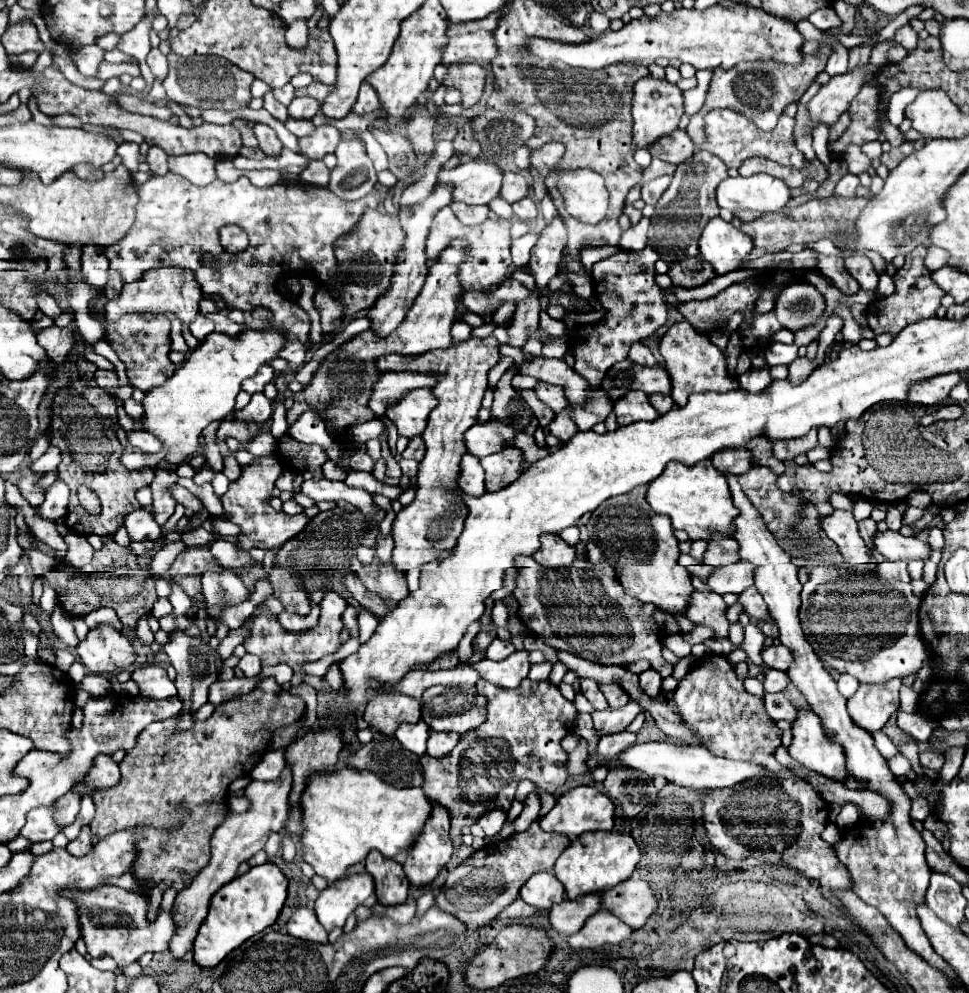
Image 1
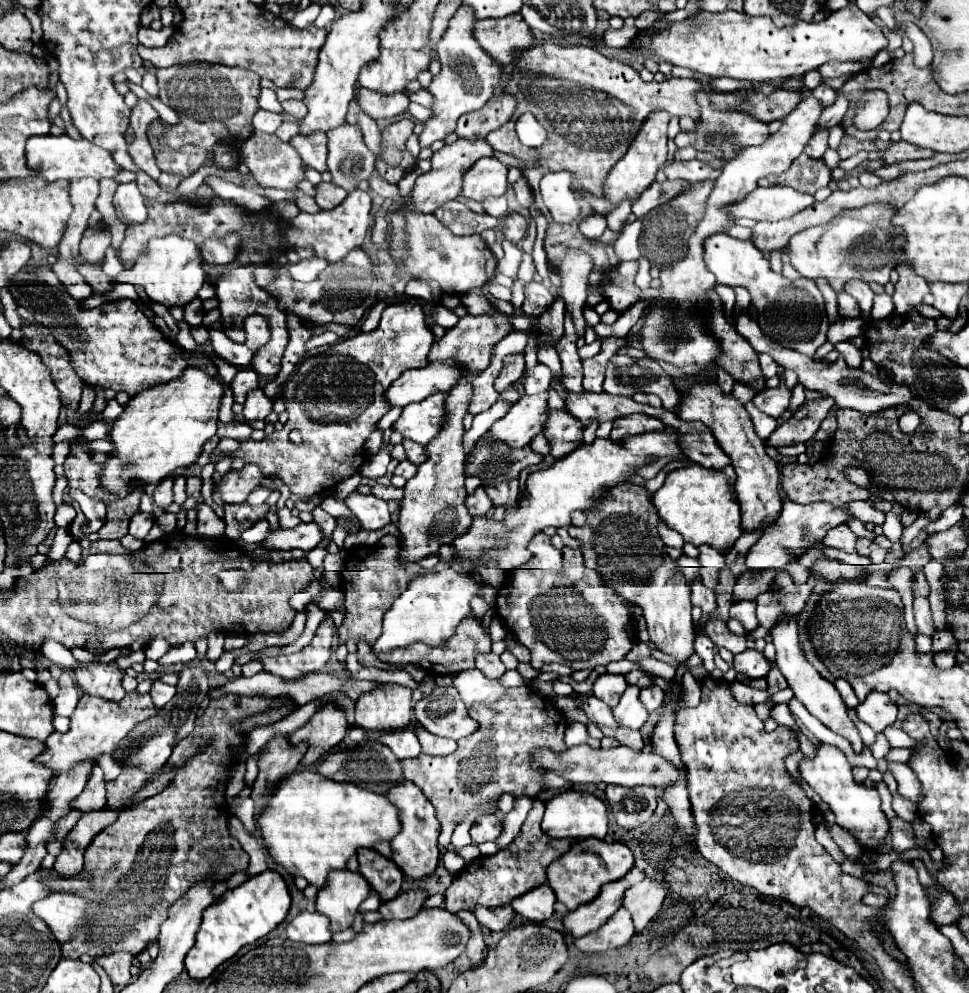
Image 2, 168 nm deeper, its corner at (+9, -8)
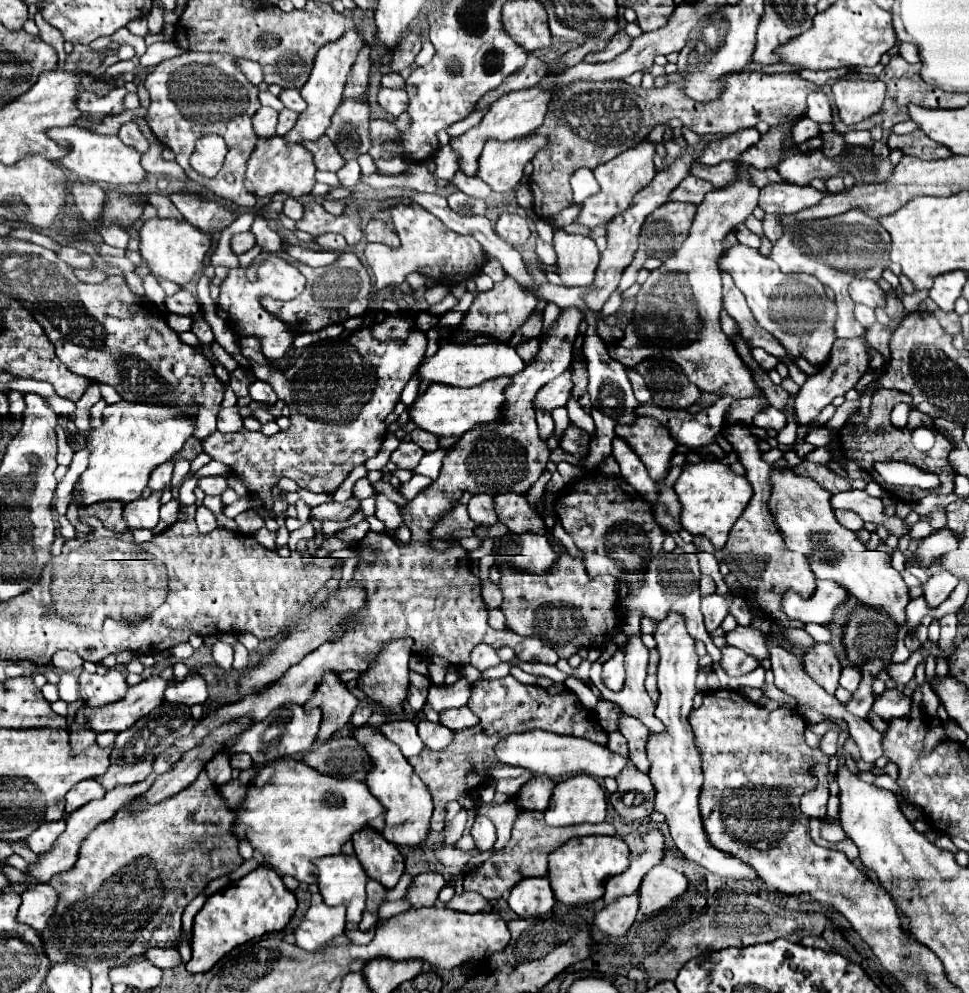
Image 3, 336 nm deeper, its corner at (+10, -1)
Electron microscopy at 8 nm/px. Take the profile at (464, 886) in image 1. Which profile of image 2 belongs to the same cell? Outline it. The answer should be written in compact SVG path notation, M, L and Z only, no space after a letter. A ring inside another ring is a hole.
M536 798L526 822L522 824L518 838L510 846L498 850L494 856L480 856L470 864L466 864L466 868L454 876L452 884L444 894L444 910L456 914L460 910L474 910L476 906L486 908L506 906L516 896L522 896L528 890L544 884L546 866L556 858L560 858L564 852L568 852L570 842L556 842L548 838L540 828L542 814L544 814L544 802Z

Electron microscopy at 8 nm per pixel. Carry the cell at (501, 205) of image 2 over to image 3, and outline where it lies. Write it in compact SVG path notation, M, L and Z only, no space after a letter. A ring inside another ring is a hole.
M463 171L455 173L453 183L457 185L459 191L463 191L463 193L467 193L467 195L472 197L479 197L479 199L487 199L489 193L491 193L491 189L487 187L485 181L481 181L479 177L469 177Z

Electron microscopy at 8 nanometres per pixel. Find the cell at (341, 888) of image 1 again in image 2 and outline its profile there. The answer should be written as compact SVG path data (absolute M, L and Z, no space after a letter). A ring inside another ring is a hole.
M332 870L328 882L316 896L316 912L328 916L330 932L348 928L360 902L370 894L370 884L358 872Z

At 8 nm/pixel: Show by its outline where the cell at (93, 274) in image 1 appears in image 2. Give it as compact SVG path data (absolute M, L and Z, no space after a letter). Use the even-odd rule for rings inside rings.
M104 224L86 230L80 242L80 256L86 264L102 264L104 250L110 246L110 232Z

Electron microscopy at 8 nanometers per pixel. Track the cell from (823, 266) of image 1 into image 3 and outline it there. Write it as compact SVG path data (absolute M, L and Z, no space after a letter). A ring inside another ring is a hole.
M855 305L855 317L857 321L867 329L871 327L877 319L875 319L875 311L871 307L863 307L863 305Z

